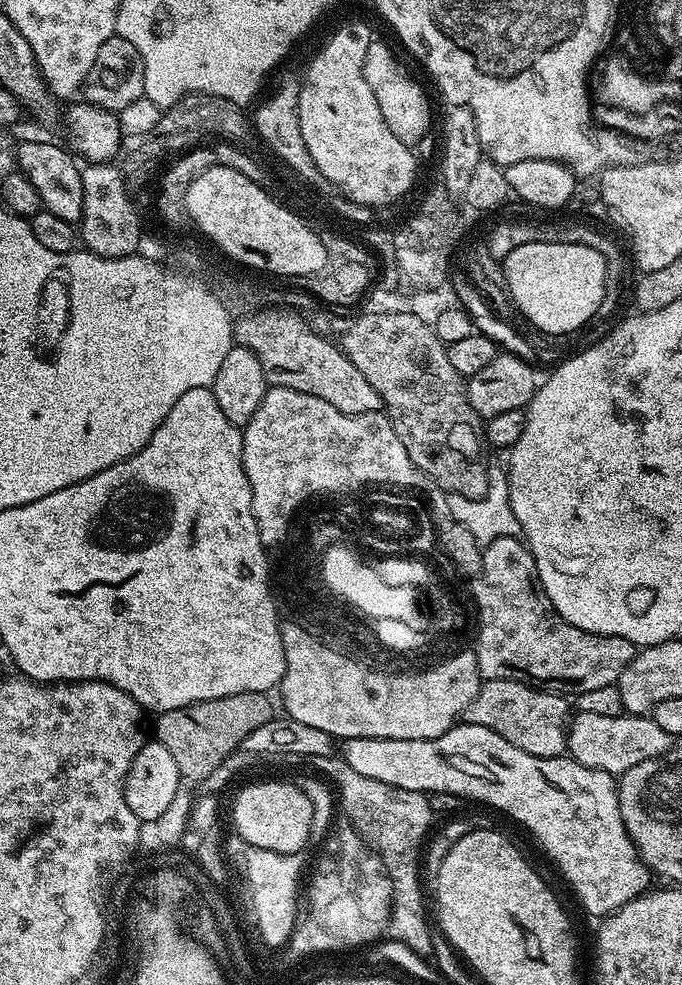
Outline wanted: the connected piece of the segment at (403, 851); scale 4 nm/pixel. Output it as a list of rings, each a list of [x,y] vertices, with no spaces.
[[[336,754],[311,757],[310,764],[333,784],[337,795],[346,802],[346,808],[360,832],[386,856],[395,885],[393,908],[385,935],[406,944],[417,955],[431,957],[434,944],[420,884],[422,849],[426,832],[434,819],[428,796],[423,792],[402,790],[401,787],[388,786],[377,779],[363,777],[362,774],[355,773],[342,756]]]

